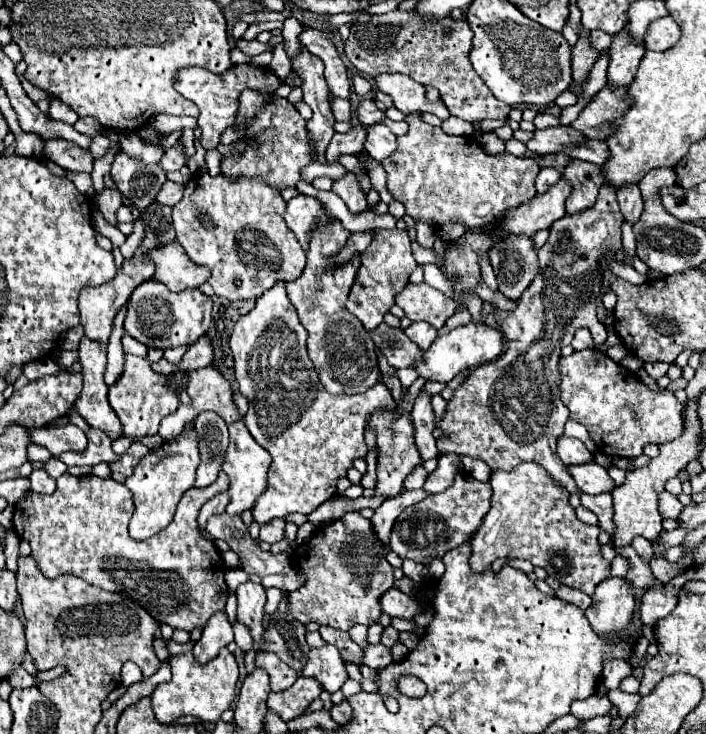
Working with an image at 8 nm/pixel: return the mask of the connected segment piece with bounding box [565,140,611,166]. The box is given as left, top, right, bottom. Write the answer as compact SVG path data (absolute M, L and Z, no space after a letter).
M589 140L587 146L579 146L575 150L569 150L569 152L565 152L565 156L587 160L587 162L593 162L593 164L599 164L599 166L603 166L603 162L607 162L607 158L611 158L607 144L599 142L599 140Z

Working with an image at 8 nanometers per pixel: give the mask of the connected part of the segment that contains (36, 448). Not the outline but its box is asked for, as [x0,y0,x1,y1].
[27,444,51,462]

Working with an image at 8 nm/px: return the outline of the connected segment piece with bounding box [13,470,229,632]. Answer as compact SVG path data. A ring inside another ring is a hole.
M221 470L211 486L191 488L183 494L175 518L165 530L149 540L135 542L127 532L133 496L125 484L99 476L79 480L63 474L57 478L57 490L51 496L25 494L15 504L13 524L17 536L31 544L31 554L47 578L75 574L93 586L129 596L157 622L191 632L197 626L205 626L215 612L225 610L225 566L215 544L199 534L197 514L203 502L227 488L227 474Z

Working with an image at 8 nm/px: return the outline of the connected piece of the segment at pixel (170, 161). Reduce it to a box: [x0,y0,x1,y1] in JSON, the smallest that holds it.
[161,142,187,172]

